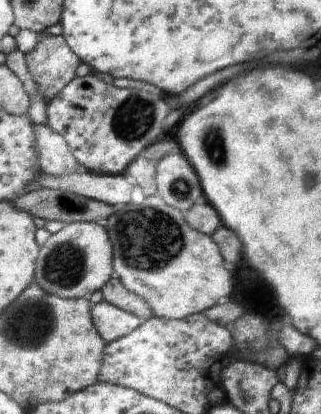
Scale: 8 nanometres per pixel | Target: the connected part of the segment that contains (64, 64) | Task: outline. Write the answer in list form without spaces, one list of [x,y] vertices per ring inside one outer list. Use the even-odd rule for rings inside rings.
[[[42,35],[34,50],[25,54],[30,76],[48,103],[76,77],[81,59],[62,35]]]

